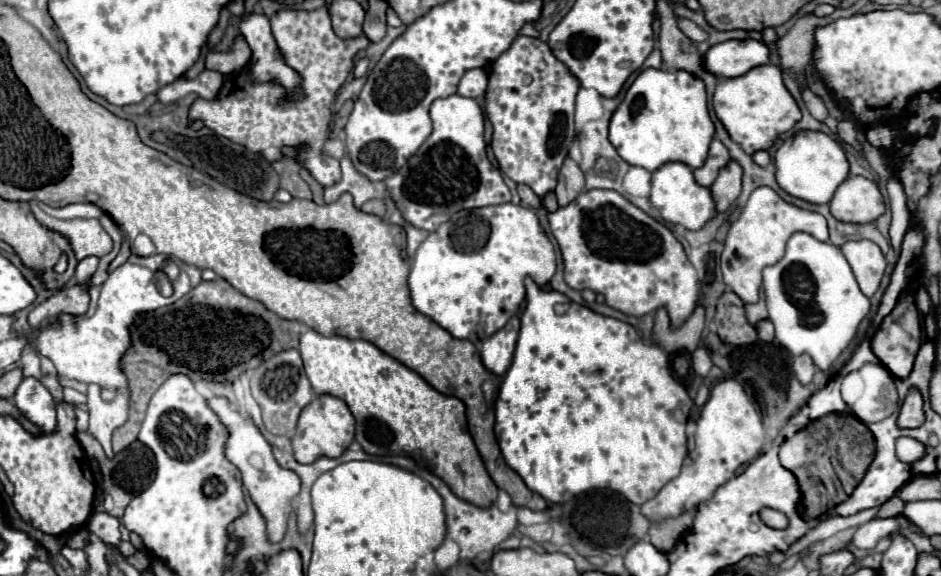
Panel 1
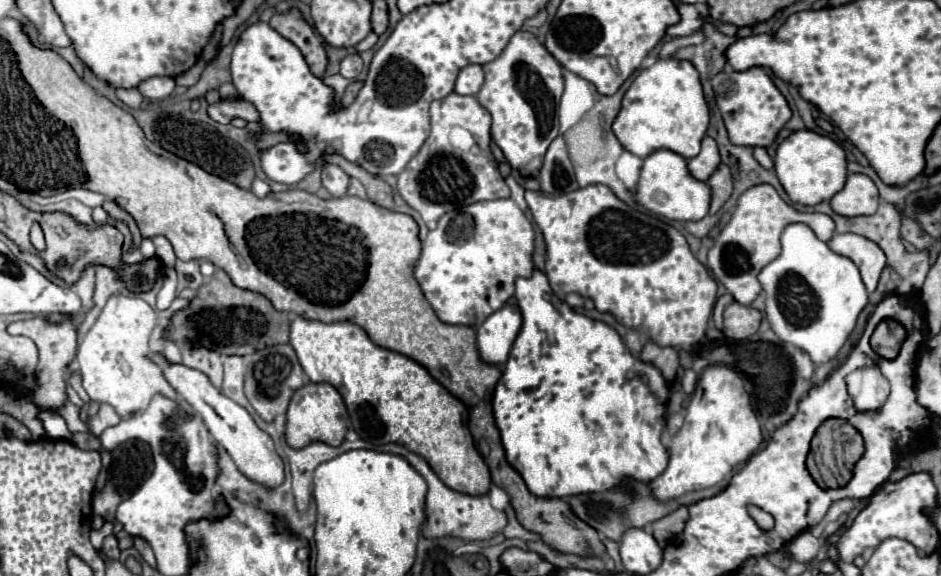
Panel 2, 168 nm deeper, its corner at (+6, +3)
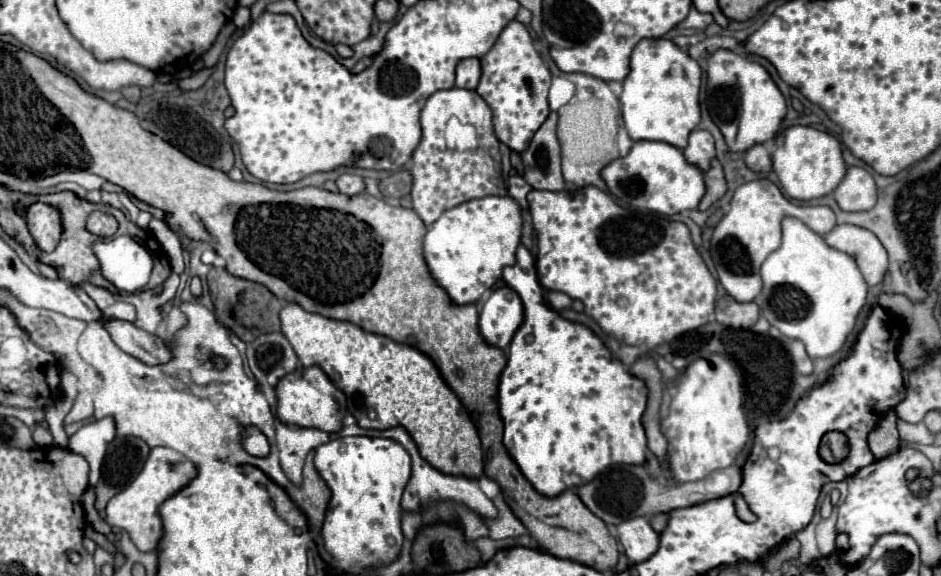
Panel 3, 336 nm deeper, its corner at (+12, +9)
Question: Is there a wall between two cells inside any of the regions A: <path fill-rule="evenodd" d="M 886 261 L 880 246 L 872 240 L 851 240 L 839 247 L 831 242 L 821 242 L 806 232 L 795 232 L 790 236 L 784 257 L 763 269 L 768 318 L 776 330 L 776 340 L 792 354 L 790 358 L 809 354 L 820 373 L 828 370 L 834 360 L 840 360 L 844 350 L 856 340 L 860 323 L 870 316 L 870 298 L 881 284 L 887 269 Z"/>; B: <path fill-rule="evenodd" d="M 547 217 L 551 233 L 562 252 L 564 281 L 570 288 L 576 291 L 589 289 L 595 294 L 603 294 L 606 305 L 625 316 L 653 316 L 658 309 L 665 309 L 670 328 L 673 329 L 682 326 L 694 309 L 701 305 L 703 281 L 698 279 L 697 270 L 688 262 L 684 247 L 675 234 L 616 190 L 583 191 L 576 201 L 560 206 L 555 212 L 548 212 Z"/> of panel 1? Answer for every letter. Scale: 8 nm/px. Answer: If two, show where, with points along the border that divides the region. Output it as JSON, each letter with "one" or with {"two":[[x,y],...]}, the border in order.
{"A":{"two":[[840,247],[841,253],[853,271],[853,276],[859,289],[869,299]]},"B":"one"}

